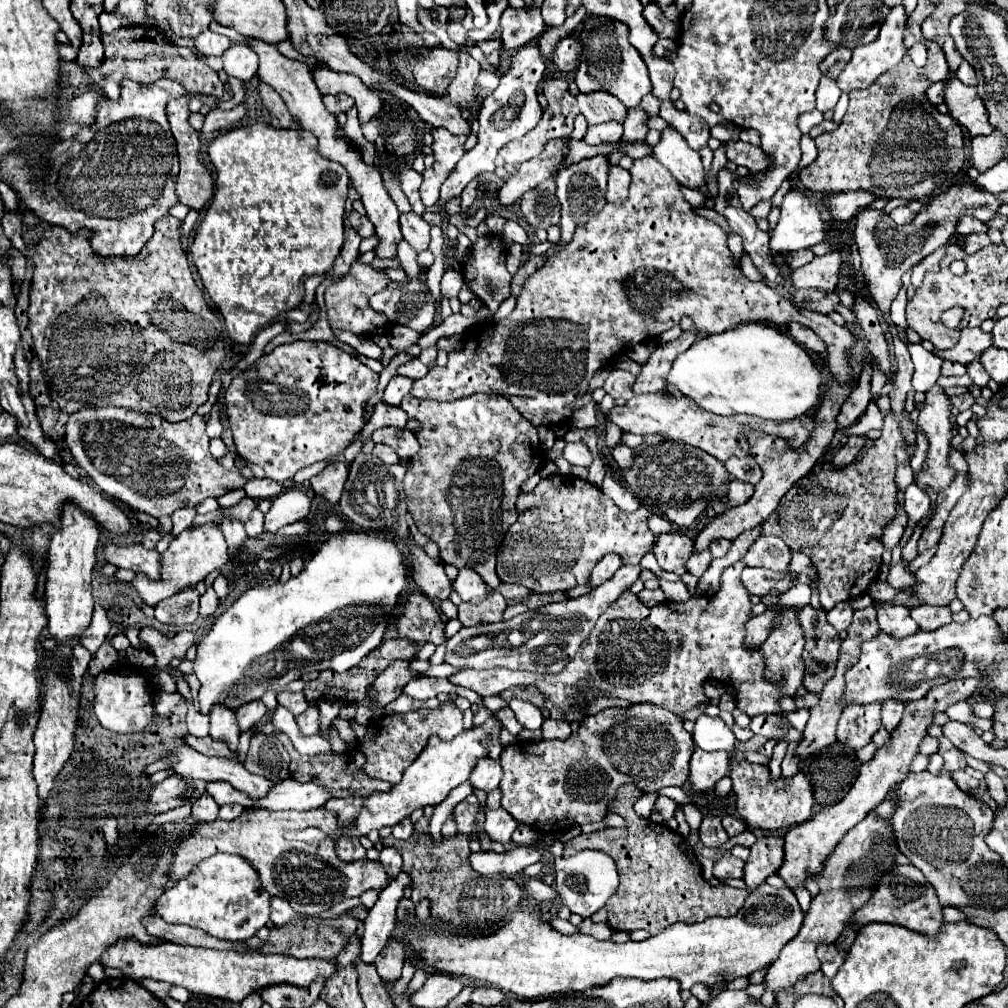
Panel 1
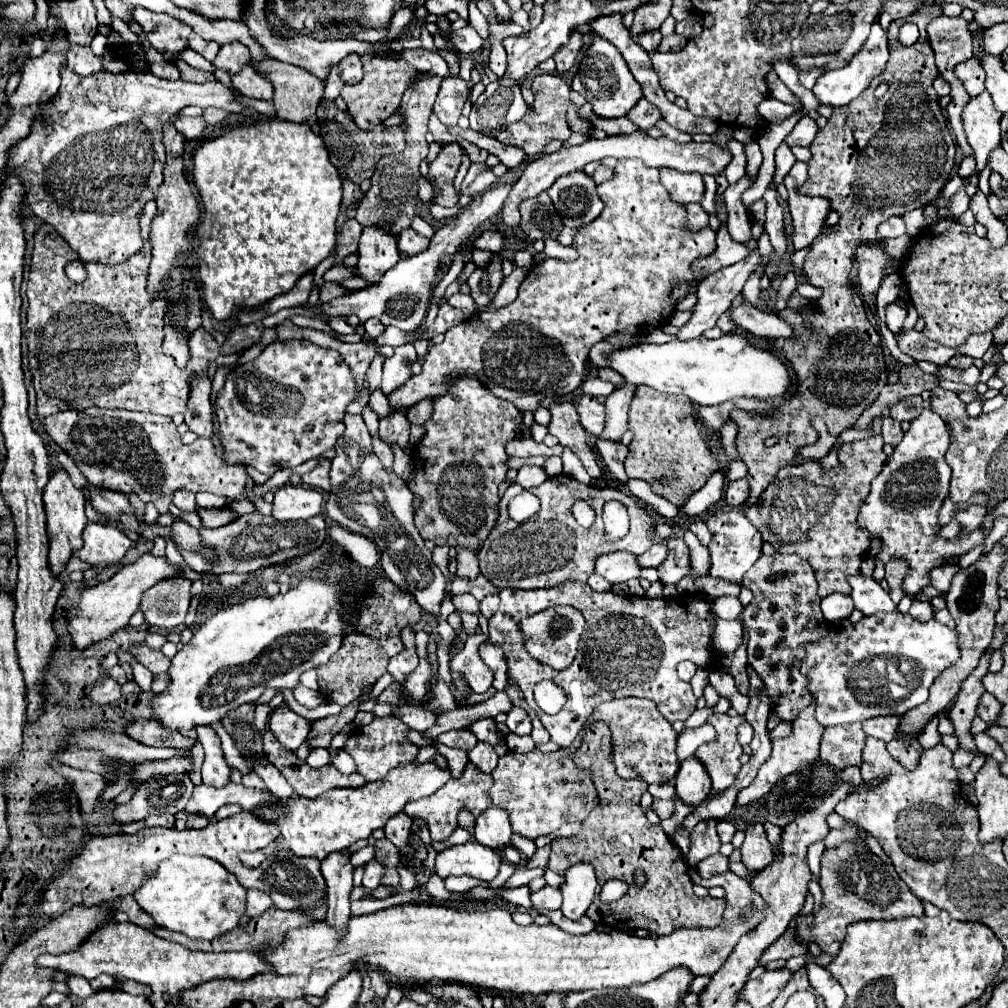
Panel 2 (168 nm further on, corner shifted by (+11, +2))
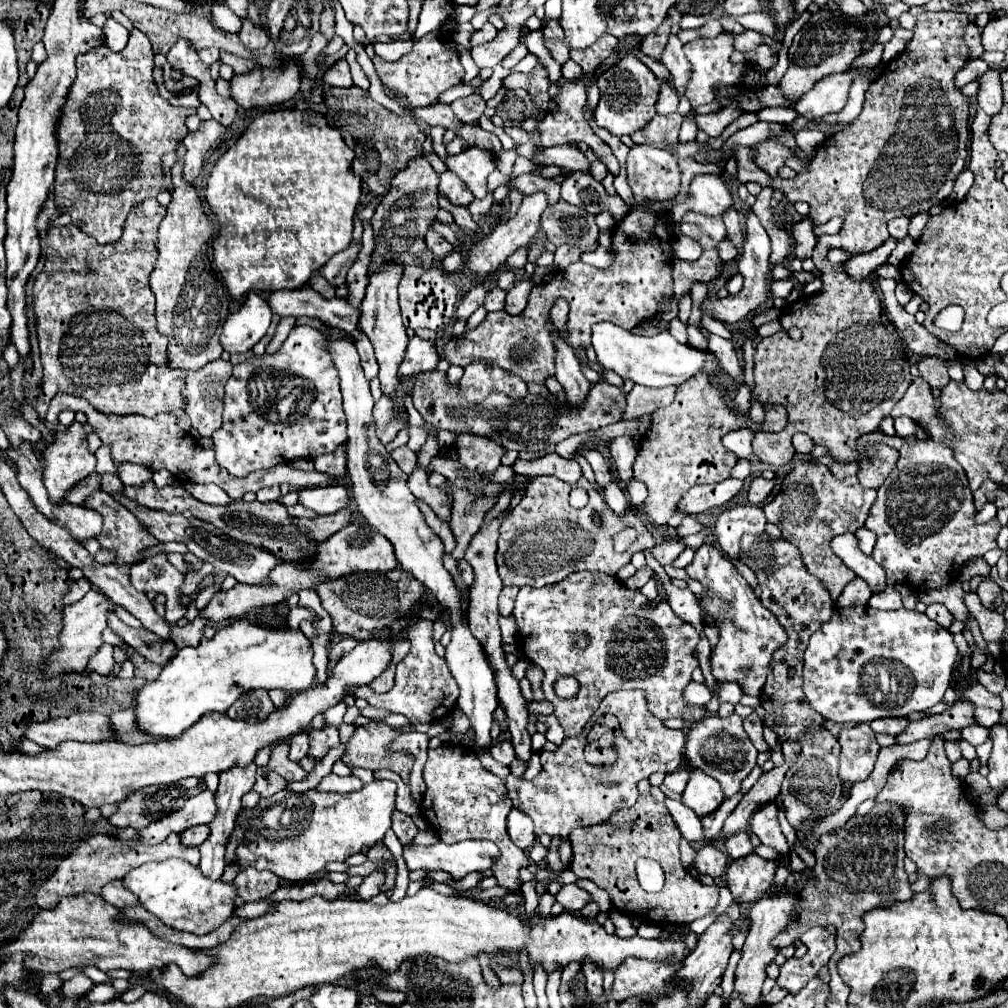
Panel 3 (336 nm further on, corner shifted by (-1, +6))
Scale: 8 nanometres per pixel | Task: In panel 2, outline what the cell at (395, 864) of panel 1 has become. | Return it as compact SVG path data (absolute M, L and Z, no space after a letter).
M377 859L369 861L365 865L365 873L363 873L363 887L369 889L369 891L373 891L379 885L381 875L383 875L383 865Z

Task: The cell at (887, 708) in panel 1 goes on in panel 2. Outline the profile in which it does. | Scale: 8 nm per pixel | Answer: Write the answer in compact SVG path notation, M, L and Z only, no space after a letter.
M875 717L875 719L867 719L863 723L863 731L869 737L881 739L881 741L891 741L897 735L897 725L901 723L901 717Z

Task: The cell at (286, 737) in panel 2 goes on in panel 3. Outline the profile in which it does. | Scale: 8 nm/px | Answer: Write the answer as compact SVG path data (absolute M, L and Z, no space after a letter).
M301 731L297 735L291 737L291 751L289 751L289 757L293 761L301 761L309 751L309 733L307 731Z

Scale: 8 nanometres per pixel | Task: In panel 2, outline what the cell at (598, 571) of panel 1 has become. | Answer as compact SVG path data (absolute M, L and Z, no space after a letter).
M609 553L597 559L595 573L605 577L611 583L625 583L627 579L641 577L641 565L637 563L637 555L633 553Z

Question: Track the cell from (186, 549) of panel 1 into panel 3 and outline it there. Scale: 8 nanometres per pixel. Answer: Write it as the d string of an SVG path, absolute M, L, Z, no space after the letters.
M89 591L83 599L65 607L65 611L63 611L63 631L61 631L61 649L47 659L45 669L43 669L45 677L53 677L57 673L67 673L67 671L87 669L89 659L103 645L101 635L107 629L107 617L111 613L113 613L111 601L97 591Z

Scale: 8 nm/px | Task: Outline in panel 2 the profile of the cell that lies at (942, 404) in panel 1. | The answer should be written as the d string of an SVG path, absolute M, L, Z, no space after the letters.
M923 409L923 413L911 421L911 429L895 447L893 455L887 457L881 475L877 475L877 479L871 483L871 493L865 497L865 503L859 511L859 527L869 533L869 539L881 541L877 559L883 563L889 559L907 561L909 573L903 579L903 589L907 595L915 595L931 583L931 569L945 565L951 557L965 555L985 541L983 525L977 529L977 535L965 535L955 541L937 537L941 531L937 515L945 497L949 495L951 479L949 465L945 463L947 449L949 431L945 427L945 421L931 409Z

